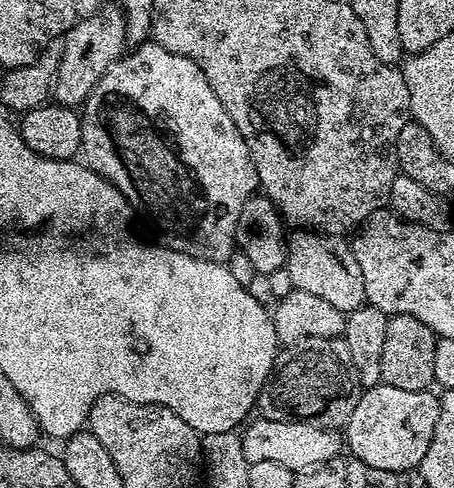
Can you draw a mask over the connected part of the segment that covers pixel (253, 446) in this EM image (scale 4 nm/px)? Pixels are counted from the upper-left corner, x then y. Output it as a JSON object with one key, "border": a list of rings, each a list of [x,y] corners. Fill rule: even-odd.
{"border":[[[258,416],[257,421],[250,420],[240,434],[243,445],[243,454],[250,465],[270,461],[283,463],[283,467],[294,471],[308,471],[324,465],[332,457],[338,456],[343,449],[343,441],[337,437],[332,428],[312,421],[272,421]]]}

